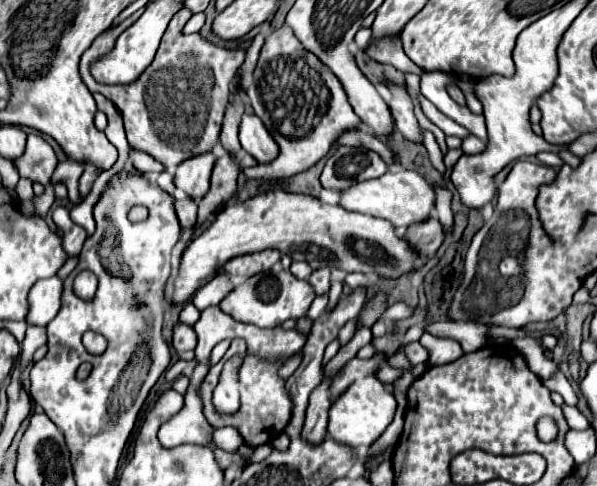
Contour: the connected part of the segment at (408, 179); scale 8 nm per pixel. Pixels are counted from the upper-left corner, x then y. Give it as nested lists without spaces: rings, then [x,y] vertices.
[[[394,168],[388,174],[374,178],[374,180],[356,182],[350,188],[340,190],[338,196],[340,196],[338,206],[342,206],[348,212],[370,214],[374,218],[388,220],[396,228],[398,236],[402,236],[410,224],[416,224],[416,222],[422,222],[424,218],[428,218],[430,208],[434,204],[434,190],[422,178],[422,174],[412,172],[412,170],[404,170],[404,168]]]

